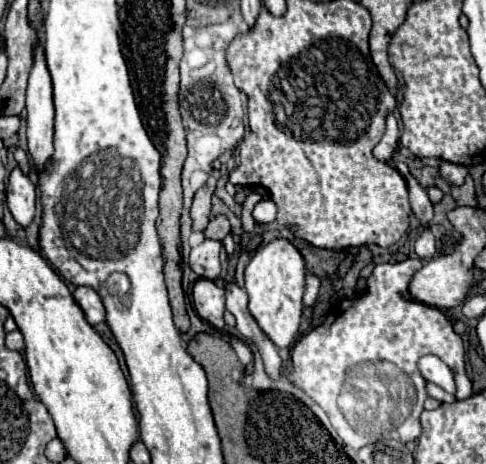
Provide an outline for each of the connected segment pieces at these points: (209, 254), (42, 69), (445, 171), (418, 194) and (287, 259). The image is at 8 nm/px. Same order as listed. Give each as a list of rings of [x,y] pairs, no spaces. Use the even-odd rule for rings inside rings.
[[[204,239],[198,247],[192,247],[190,251],[190,269],[204,279],[216,279],[220,273],[220,259],[218,253],[222,249],[222,241]]]
[[[36,45],[36,61],[28,79],[26,91],[28,109],[28,153],[34,159],[38,173],[46,169],[46,161],[54,155],[54,103],[52,79],[46,69],[42,45]]]
[[[444,161],[444,163],[440,165],[440,175],[446,177],[446,179],[454,185],[454,175],[468,175],[468,169],[466,169],[464,165],[454,165],[454,163]]]
[[[390,161],[388,165],[392,165],[394,169],[398,169],[402,173],[402,177],[406,179],[406,185],[408,185],[408,193],[410,193],[410,205],[412,205],[412,211],[414,215],[424,223],[424,229],[428,229],[428,221],[432,219],[432,203],[426,195],[426,189],[418,183],[418,179],[410,173],[408,165],[402,163],[402,161]]]
[[[284,237],[272,239],[270,243],[262,245],[246,265],[244,283],[250,297],[248,309],[276,347],[290,347],[296,341],[304,311],[302,297],[306,291],[306,273],[308,269],[300,251]]]

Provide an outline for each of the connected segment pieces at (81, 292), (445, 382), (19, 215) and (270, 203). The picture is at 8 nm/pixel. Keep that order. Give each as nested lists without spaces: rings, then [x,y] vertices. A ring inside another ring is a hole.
[[[78,287],[78,289],[74,291],[74,299],[76,299],[76,303],[80,305],[80,309],[84,311],[86,319],[88,319],[92,325],[102,323],[102,321],[106,319],[106,309],[104,309],[104,305],[102,305],[100,295],[98,295],[94,289],[90,289],[90,287]]]
[[[426,355],[418,361],[418,367],[424,375],[426,381],[442,387],[448,393],[456,393],[456,385],[454,385],[454,377],[448,369],[448,365],[444,361],[440,361],[436,355]]]
[[[14,167],[8,177],[6,197],[8,197],[8,207],[14,215],[14,219],[22,227],[28,227],[30,221],[34,219],[34,211],[36,211],[36,187],[30,181],[30,177],[22,173],[20,167]]]
[[[262,199],[256,207],[254,207],[254,219],[258,223],[270,223],[276,219],[276,213],[278,213],[278,207],[274,203],[274,199]]]

